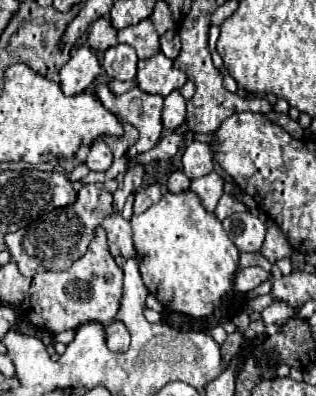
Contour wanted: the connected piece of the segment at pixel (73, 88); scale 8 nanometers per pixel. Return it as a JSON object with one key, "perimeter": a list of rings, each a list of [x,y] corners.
{"perimeter":[[[80,46],[72,52],[68,64],[60,70],[62,92],[66,92],[66,96],[84,92],[88,86],[94,84],[98,74],[100,74],[100,62],[96,54],[88,46]]]}

